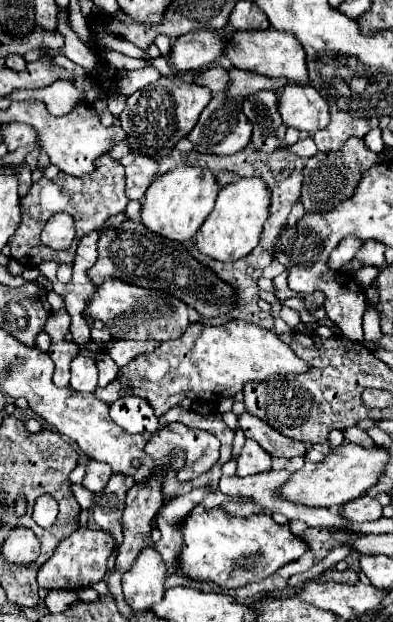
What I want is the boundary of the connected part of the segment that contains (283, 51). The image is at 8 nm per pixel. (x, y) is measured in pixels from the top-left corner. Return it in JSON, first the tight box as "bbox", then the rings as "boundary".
{"bbox":[226,29,308,83],"boundary":[[[264,29],[264,31],[234,31],[232,33],[234,43],[226,49],[228,59],[238,69],[248,69],[266,77],[284,77],[288,83],[306,83],[308,81],[308,67],[306,67],[306,51],[302,43],[298,43],[298,37],[290,31],[276,31],[276,29]]]}

